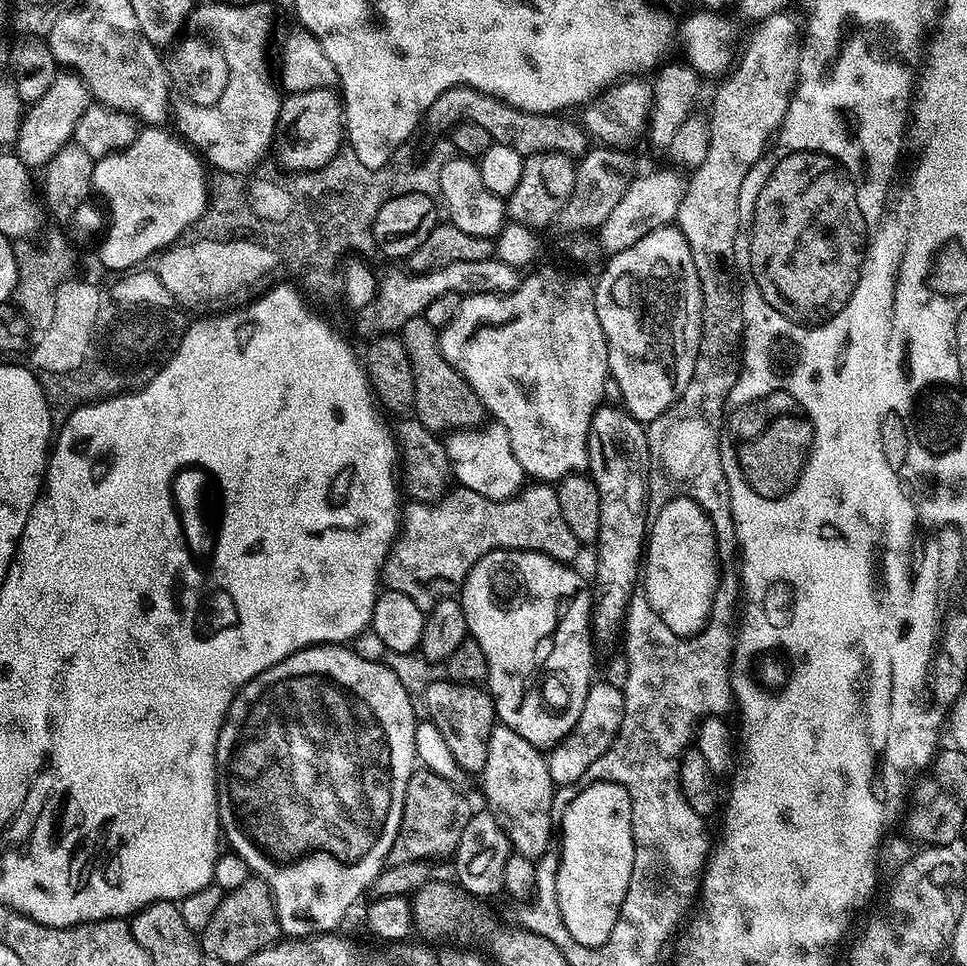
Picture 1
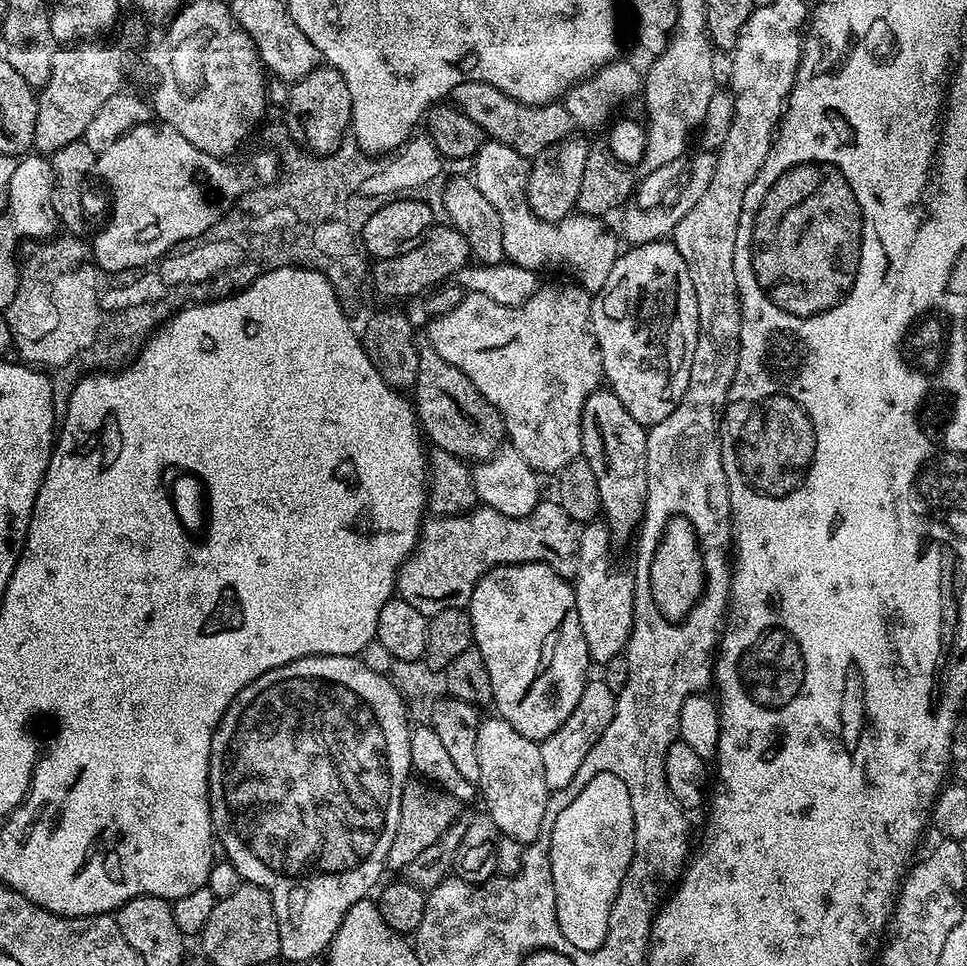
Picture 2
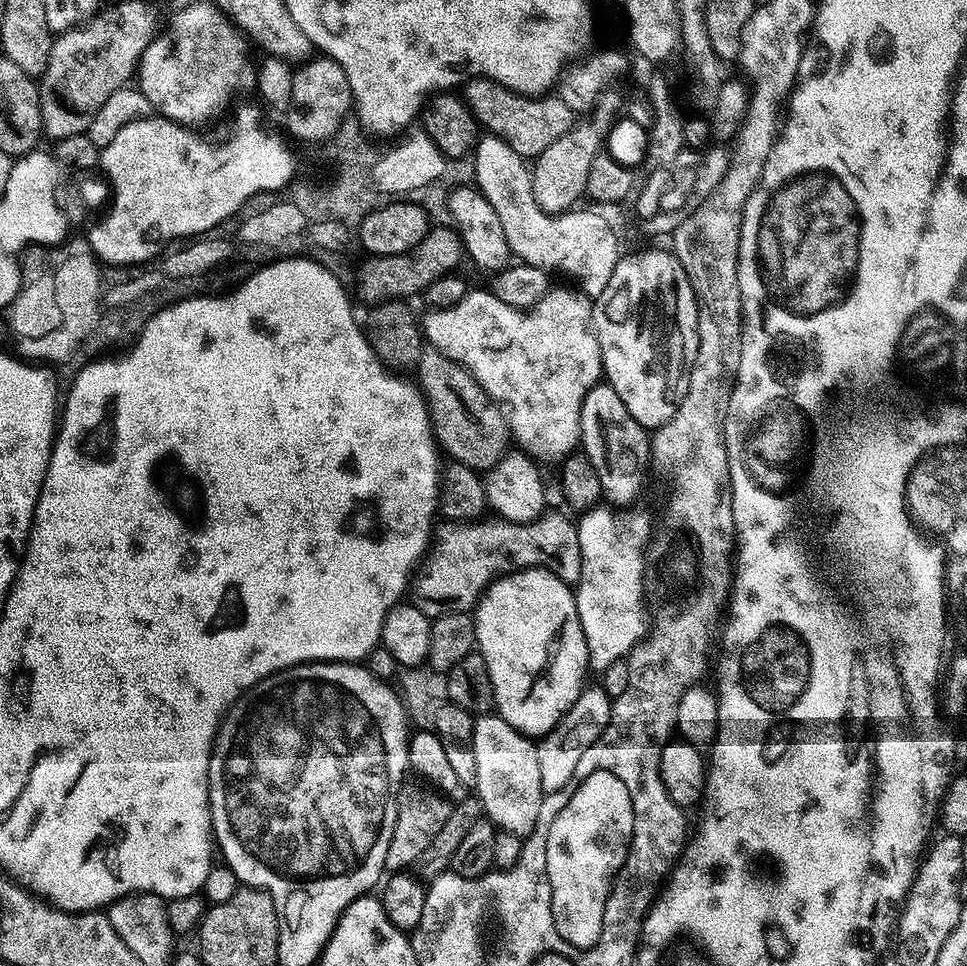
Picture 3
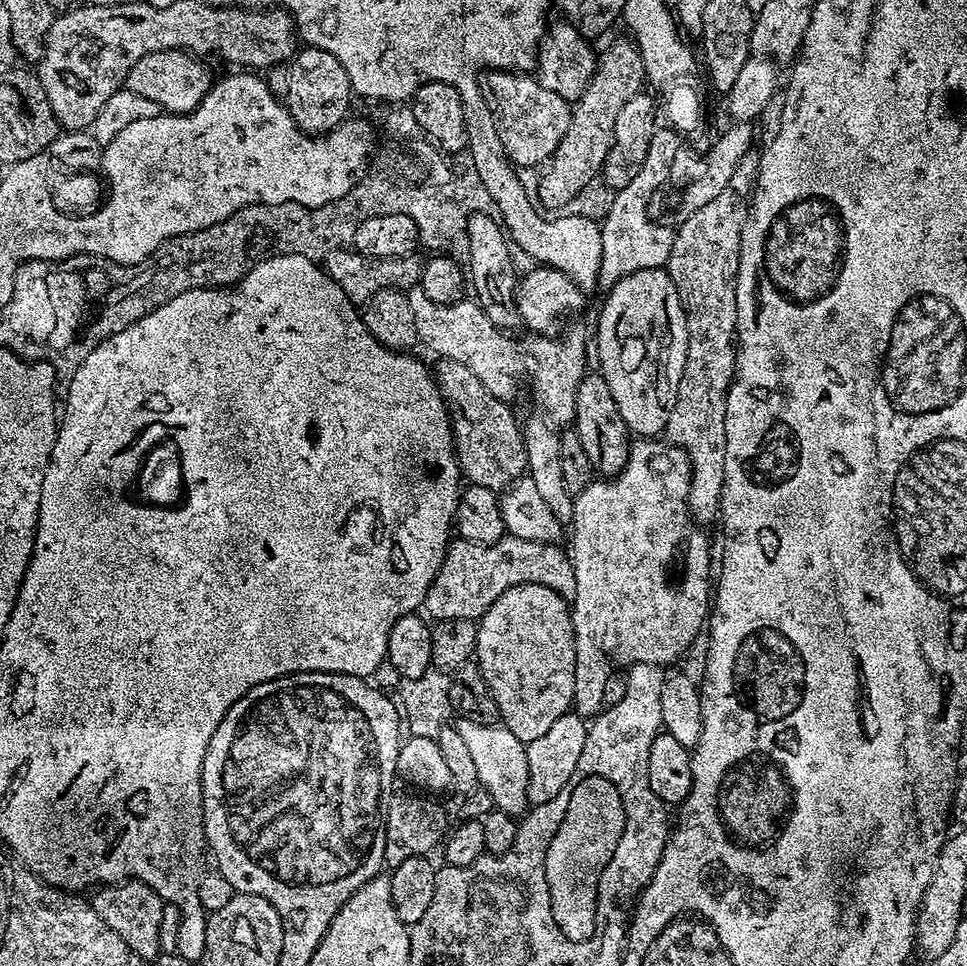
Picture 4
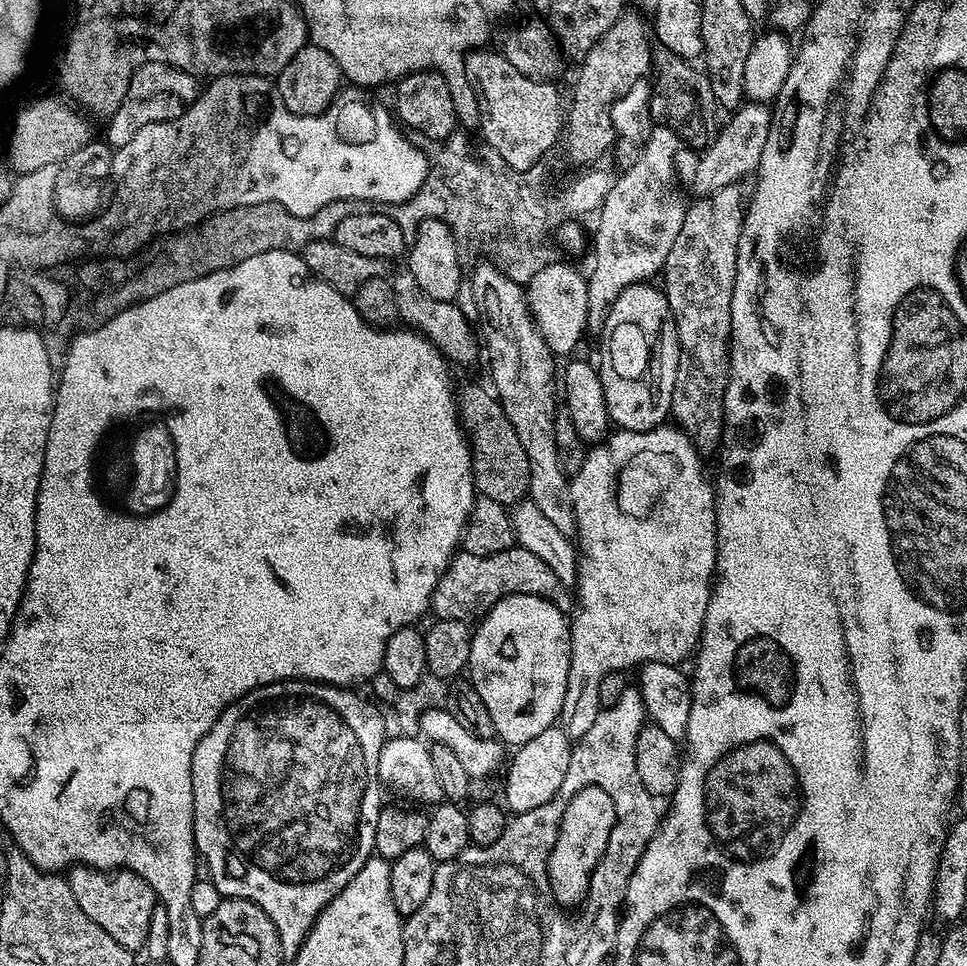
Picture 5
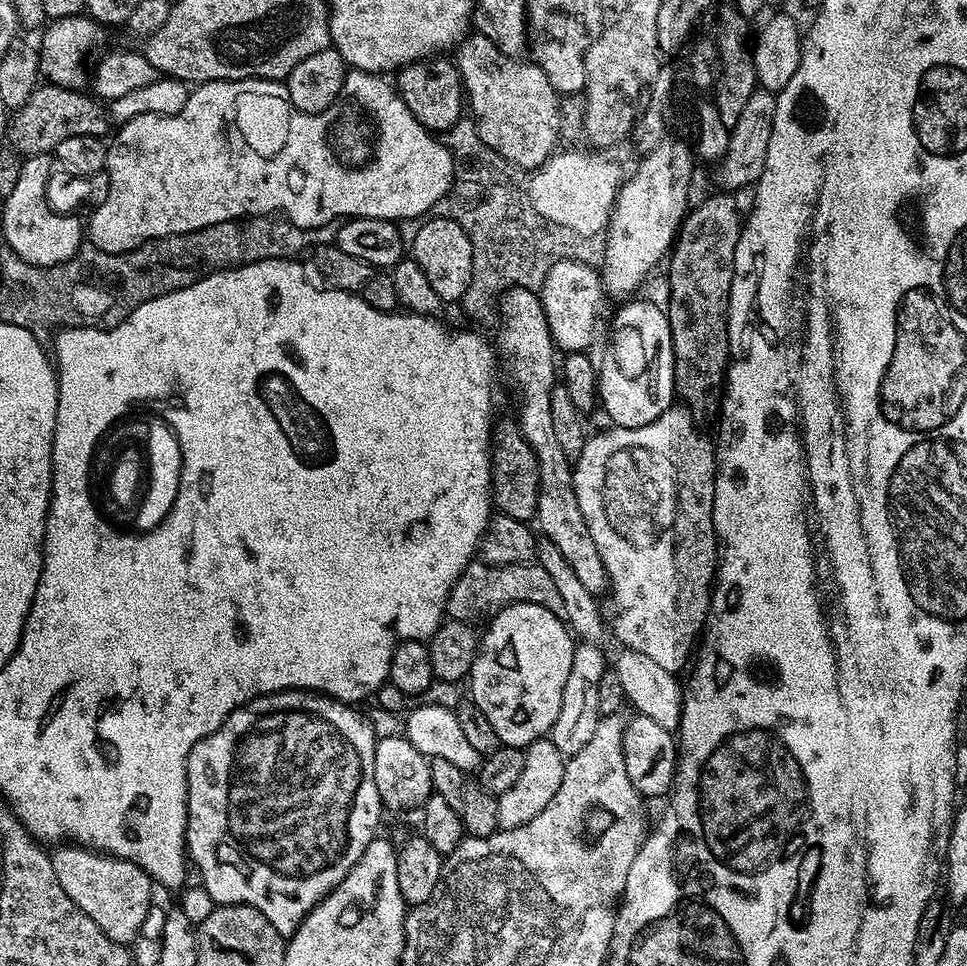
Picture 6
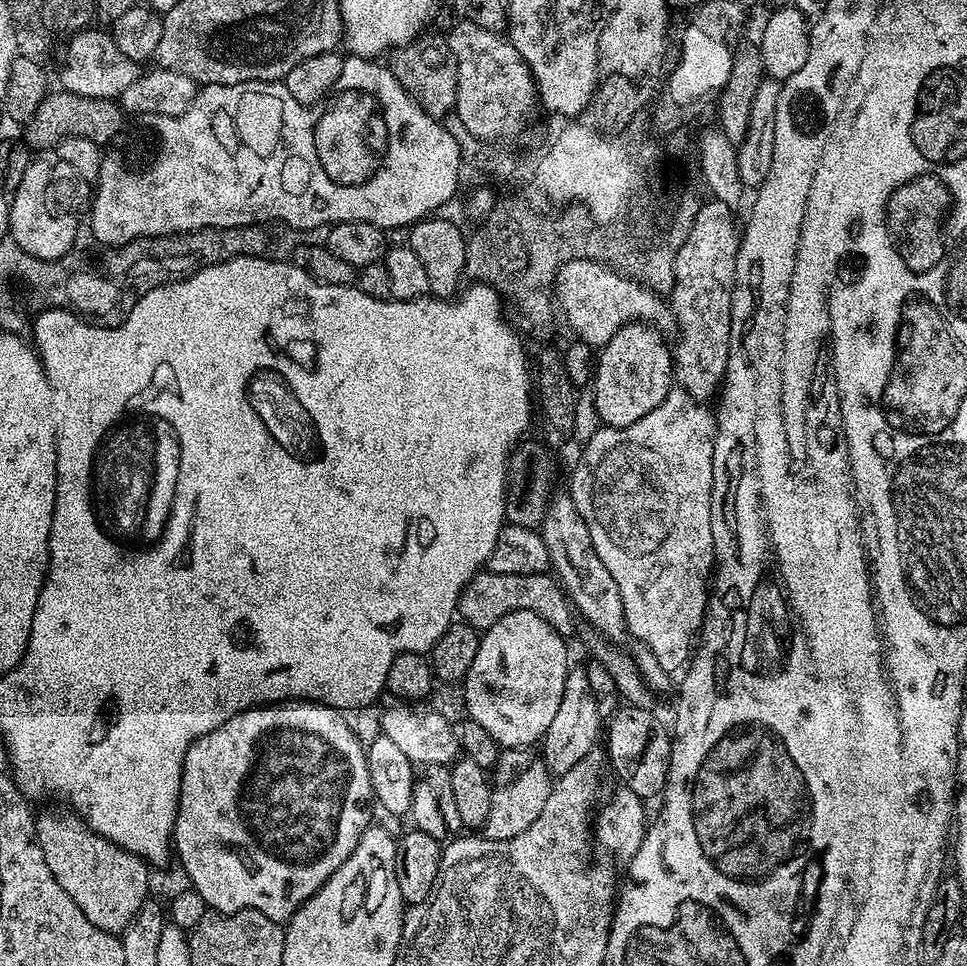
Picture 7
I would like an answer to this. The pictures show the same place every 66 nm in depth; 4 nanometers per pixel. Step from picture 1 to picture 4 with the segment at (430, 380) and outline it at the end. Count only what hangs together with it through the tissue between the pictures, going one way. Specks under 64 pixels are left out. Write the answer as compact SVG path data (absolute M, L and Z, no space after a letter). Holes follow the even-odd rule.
M443 358L434 364L434 379L440 396L448 408L452 427L452 446L456 450L463 479L468 484L486 486L486 490L500 494L528 471L526 446L521 421L511 412L509 401L499 400L482 382L470 366Z

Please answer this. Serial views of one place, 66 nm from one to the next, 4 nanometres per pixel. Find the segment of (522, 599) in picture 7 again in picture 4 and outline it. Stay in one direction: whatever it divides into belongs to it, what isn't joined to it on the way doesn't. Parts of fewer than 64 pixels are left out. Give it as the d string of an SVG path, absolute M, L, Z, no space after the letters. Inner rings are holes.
M509 534L503 536L497 544L476 544L472 540L453 539L449 543L442 566L426 594L422 605L423 611L433 621L453 620L454 618L479 621L499 596L506 594L506 590L519 584L550 586L562 599L570 602L576 597L576 579L572 569L572 557L565 549L563 552L560 548L562 547L559 543L543 544L540 541L526 541Z

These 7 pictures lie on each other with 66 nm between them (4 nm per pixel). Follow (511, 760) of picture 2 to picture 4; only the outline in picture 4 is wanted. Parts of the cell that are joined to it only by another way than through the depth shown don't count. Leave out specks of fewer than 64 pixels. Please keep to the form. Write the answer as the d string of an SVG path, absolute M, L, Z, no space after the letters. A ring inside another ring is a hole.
M460 718L455 721L454 727L466 741L470 758L474 758L474 766L478 766L480 783L490 794L493 805L513 818L519 817L529 807L525 741L499 723L475 724Z

